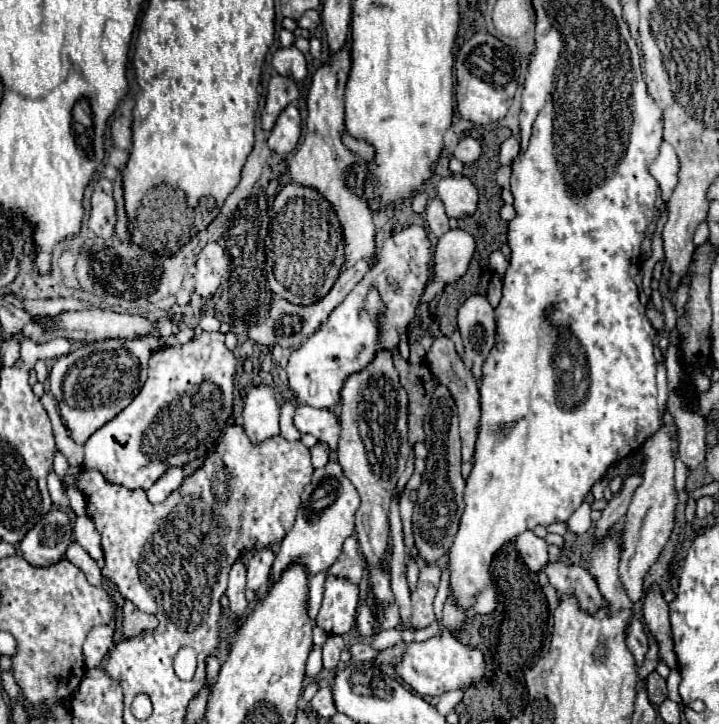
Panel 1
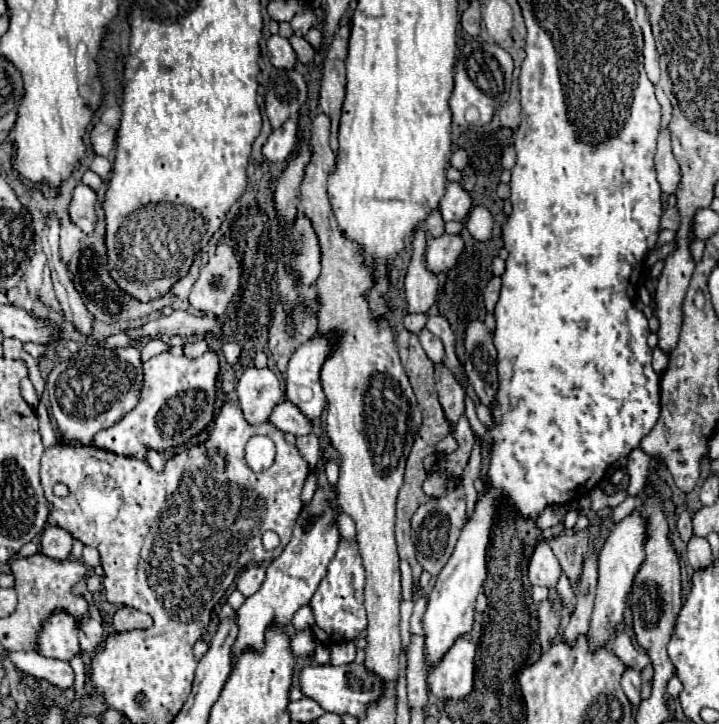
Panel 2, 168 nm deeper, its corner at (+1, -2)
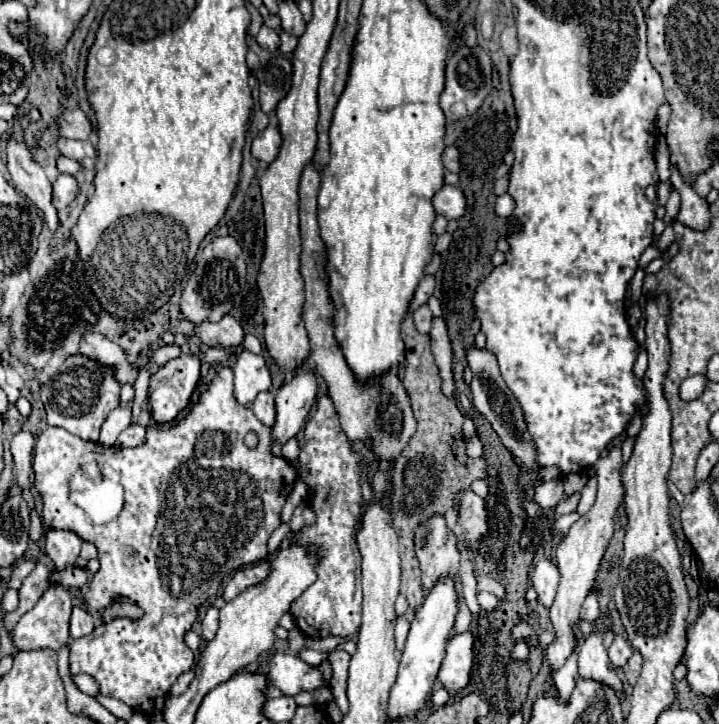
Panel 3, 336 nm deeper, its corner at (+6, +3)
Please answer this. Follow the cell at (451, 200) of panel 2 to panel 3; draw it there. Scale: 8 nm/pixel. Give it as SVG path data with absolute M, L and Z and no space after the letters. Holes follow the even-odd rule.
M443 186L433 198L433 208L437 214L445 216L447 220L463 216L463 212L465 212L463 192L455 186Z

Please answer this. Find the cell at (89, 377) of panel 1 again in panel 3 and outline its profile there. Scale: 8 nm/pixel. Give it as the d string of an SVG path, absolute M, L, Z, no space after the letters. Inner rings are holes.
M71 356L67 358L57 374L41 388L41 402L45 404L47 424L59 426L79 436L81 440L97 442L101 424L107 414L119 406L119 384L113 378L113 370L101 366L99 362L89 360L87 356Z

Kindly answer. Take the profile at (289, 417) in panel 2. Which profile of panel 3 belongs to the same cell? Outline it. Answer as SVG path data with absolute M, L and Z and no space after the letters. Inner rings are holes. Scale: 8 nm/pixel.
M271 392L257 394L257 398L251 404L251 410L265 426L273 426L273 422L275 422L275 404L273 404L273 394Z

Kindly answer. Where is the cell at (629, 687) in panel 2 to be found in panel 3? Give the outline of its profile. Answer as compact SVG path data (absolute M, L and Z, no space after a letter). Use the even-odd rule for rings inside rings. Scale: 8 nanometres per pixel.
M615 634L615 640L609 646L609 660L611 660L611 664L617 666L617 668L621 668L629 660L631 654L633 654L633 650L631 650L629 642L621 634Z

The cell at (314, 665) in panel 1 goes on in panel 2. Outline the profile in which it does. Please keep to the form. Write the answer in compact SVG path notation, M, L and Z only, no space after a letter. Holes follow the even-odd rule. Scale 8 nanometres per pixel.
M298 631L294 637L292 637L292 651L298 655L298 657L310 657L316 649L318 641L316 637L312 635L312 631Z

